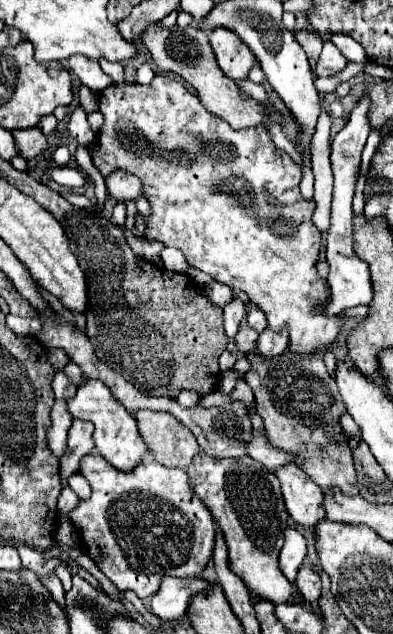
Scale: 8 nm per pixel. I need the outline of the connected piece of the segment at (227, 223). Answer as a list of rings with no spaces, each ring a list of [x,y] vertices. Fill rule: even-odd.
[[[156,75],[148,85],[130,85],[130,83],[122,83],[122,85],[110,85],[106,87],[102,93],[100,93],[100,99],[98,99],[98,109],[100,113],[104,115],[104,125],[100,127],[98,131],[98,143],[96,143],[96,149],[90,153],[92,157],[92,163],[94,167],[102,173],[102,177],[110,175],[112,171],[118,171],[118,169],[124,169],[136,177],[142,179],[144,183],[144,197],[150,201],[152,205],[152,219],[148,221],[146,229],[146,237],[148,239],[156,239],[156,241],[162,241],[164,245],[168,247],[176,247],[184,253],[188,265],[212,275],[216,281],[220,283],[226,283],[228,287],[232,287],[234,291],[238,293],[246,293],[264,313],[266,313],[266,319],[268,319],[268,325],[274,329],[274,331],[280,331],[282,327],[288,327],[290,329],[290,351],[294,353],[314,353],[314,351],[322,351],[322,349],[328,349],[328,345],[336,339],[336,335],[340,333],[340,325],[342,325],[342,317],[336,315],[336,317],[324,317],[320,313],[320,305],[326,301],[328,297],[328,287],[326,287],[326,281],[320,279],[316,275],[316,261],[318,261],[318,253],[320,253],[320,245],[322,245],[322,233],[314,227],[312,223],[312,213],[314,213],[314,201],[308,201],[308,199],[302,199],[300,195],[300,177],[302,177],[302,171],[300,171],[300,165],[296,165],[286,153],[278,153],[276,145],[272,143],[268,131],[264,127],[256,127],[256,129],[242,129],[242,131],[236,131],[232,127],[226,127],[226,121],[222,121],[220,117],[216,117],[214,113],[206,111],[198,97],[188,91],[182,83],[178,83],[176,79],[168,77],[168,75]],[[146,145],[152,149],[148,155],[146,155]]]

